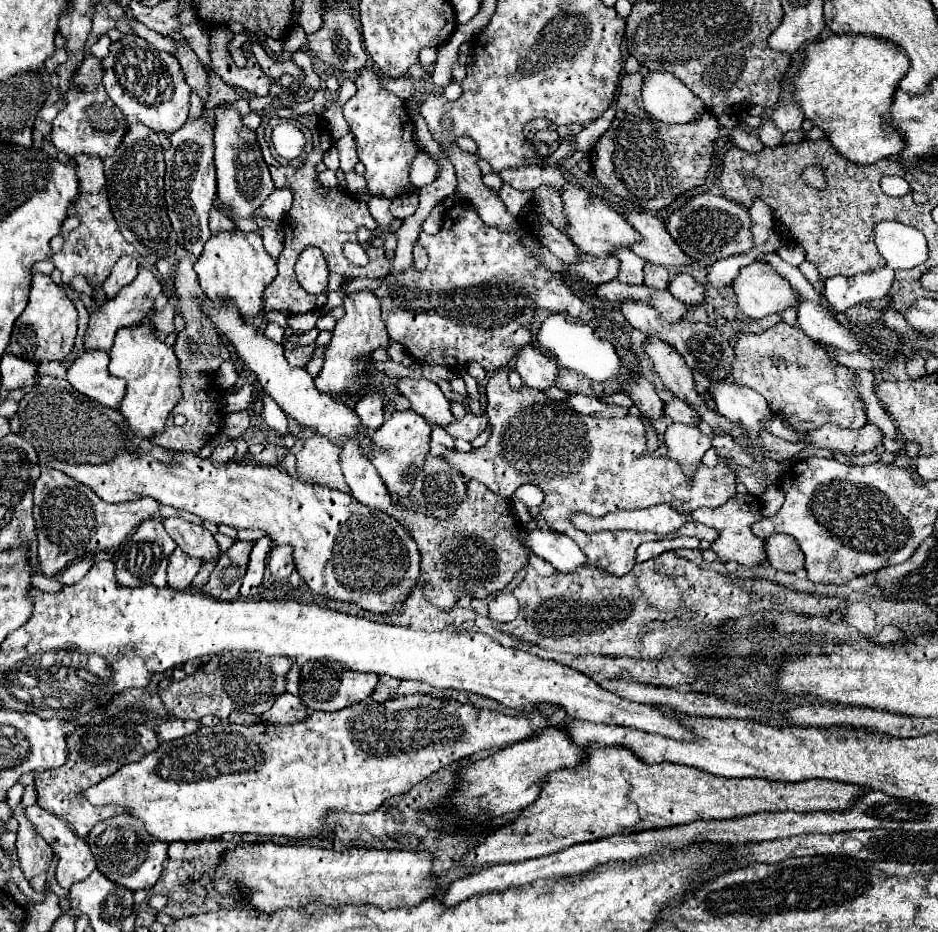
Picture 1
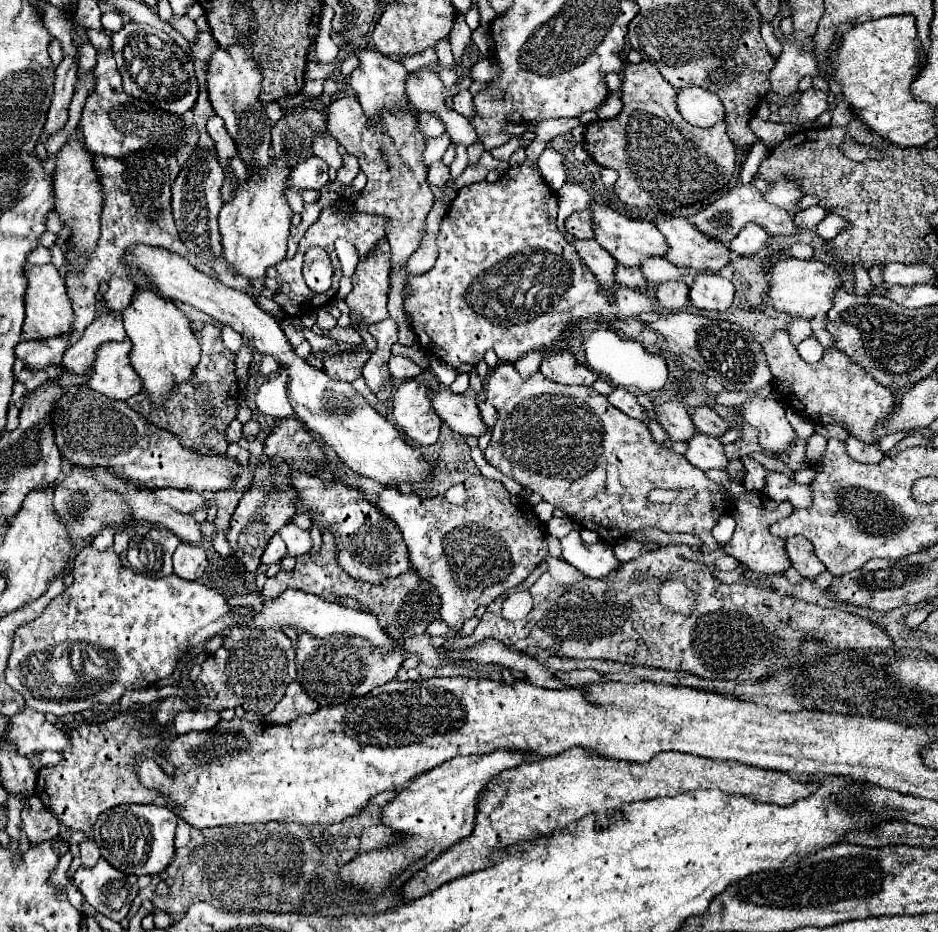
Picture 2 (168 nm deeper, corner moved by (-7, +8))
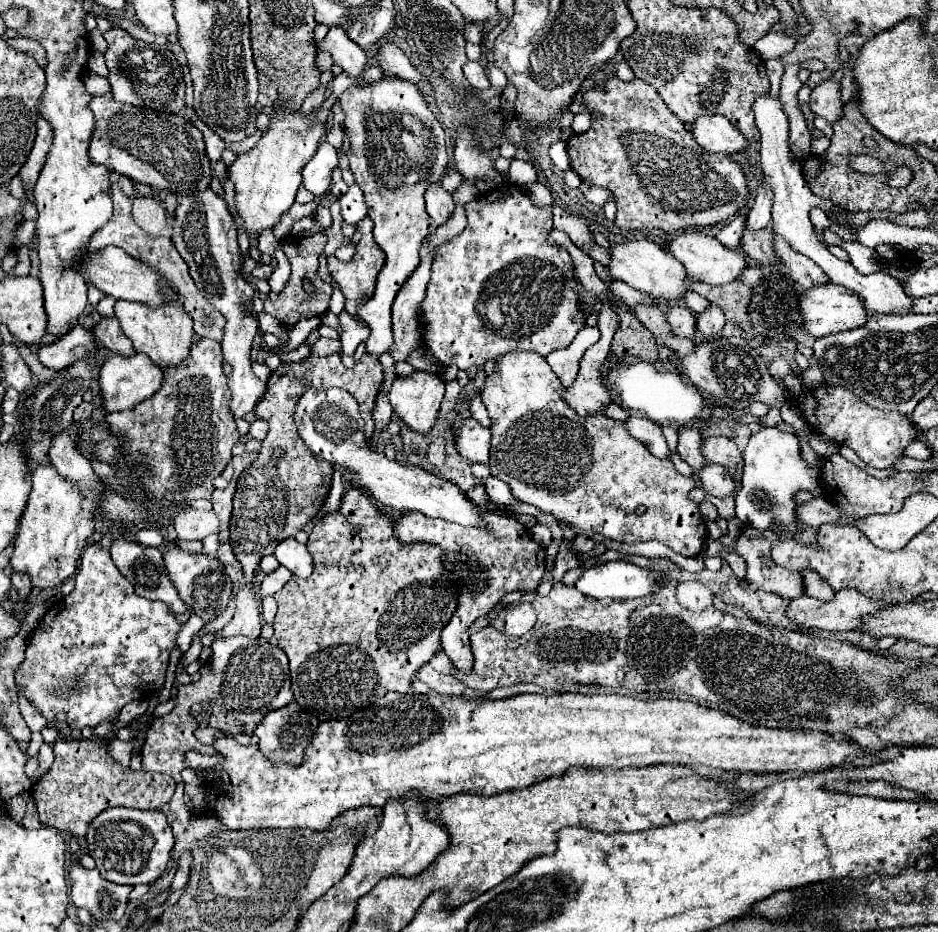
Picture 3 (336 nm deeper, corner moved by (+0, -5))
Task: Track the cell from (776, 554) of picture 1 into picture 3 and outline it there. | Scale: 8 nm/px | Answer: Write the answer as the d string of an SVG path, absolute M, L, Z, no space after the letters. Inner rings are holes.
M810 568L800 570L800 574L804 580L804 594L818 598L818 600L832 600L834 590L828 586L828 582L824 582L824 578L820 578L820 574L816 574Z

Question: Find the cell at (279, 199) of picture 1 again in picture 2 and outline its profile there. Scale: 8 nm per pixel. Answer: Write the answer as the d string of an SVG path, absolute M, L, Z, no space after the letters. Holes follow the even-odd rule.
M307 157L305 161L297 163L295 169L291 171L291 179L287 181L291 189L323 189L329 179L327 179L327 163L321 157Z

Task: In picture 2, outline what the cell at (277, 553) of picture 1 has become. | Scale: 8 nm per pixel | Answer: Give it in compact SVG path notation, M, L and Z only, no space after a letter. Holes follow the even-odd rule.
M289 523L285 525L281 531L279 531L281 539L285 541L287 545L287 553L291 557L299 557L299 555L305 555L311 551L311 537L309 537L309 531L303 531L299 529L297 525Z

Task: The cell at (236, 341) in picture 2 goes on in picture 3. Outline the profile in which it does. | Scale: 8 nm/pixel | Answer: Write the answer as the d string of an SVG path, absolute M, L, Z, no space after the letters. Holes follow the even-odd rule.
M210 188L196 190L196 192L184 192L178 196L178 206L174 212L174 232L172 232L172 244L176 246L178 254L184 258L184 262L190 268L190 276L204 298L210 300L210 304L220 310L226 318L224 338L220 342L224 360L232 366L232 374L228 376L228 386L232 392L232 414L234 418L242 418L250 410L256 408L256 404L266 394L266 382L258 380L252 372L252 360L250 360L250 348L252 340L258 330L258 320L246 310L246 304L254 298L254 288L242 278L240 272L240 246L238 246L238 232L236 224L232 222L232 214L228 212L228 206L224 198L220 198Z

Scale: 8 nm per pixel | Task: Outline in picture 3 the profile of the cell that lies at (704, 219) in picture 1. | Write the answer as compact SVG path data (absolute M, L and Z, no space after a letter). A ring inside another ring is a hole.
M774 234L772 246L774 246L774 254L784 264L788 278L792 278L802 288L828 282L828 276L810 258L796 252L780 234Z

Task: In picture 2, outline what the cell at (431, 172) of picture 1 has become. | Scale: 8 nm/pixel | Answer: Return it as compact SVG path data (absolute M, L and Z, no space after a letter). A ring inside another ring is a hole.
M437 161L437 163L431 163L429 165L429 173L427 173L427 181L431 185L433 191L439 191L443 189L443 185L449 181L449 167L443 165L443 161Z

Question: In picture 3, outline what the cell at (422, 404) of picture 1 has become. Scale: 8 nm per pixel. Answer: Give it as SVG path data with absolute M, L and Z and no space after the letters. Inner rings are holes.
M464 418L462 426L456 430L456 450L460 456L468 458L470 462L488 462L490 450L490 430L480 426L474 418Z

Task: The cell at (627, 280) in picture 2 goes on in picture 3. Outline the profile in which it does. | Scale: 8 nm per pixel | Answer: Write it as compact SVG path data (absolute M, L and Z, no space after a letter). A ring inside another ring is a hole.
M636 304L634 314L652 334L660 336L662 340L668 338L668 336L674 336L668 330L668 324L664 322L664 314L662 314L662 310L658 306L654 306L654 304Z

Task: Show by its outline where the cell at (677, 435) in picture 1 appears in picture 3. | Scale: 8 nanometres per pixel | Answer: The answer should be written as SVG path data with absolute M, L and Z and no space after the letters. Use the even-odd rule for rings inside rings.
M704 464L702 470L698 472L700 476L700 482L702 482L702 488L712 494L712 496L728 496L732 490L734 490L734 482L730 480L730 486L728 486L728 470L724 466L718 466L718 464Z

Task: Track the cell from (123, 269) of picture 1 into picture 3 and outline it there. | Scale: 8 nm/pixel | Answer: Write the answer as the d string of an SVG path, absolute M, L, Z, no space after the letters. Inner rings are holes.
M102 316L102 320L94 326L92 332L108 350L120 352L120 354L134 354L132 342L120 330L116 316Z

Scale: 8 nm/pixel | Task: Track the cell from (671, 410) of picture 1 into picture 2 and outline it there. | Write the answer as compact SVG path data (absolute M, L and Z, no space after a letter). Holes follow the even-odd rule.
M697 407L693 409L693 423L697 427L699 433L707 433L711 437L721 437L727 429L731 429L731 425L727 425L727 421L723 421L713 409L709 407Z

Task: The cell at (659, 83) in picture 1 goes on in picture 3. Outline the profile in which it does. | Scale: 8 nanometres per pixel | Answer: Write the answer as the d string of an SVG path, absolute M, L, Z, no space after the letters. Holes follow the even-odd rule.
M716 114L698 116L690 124L690 132L692 132L694 140L710 152L732 154L732 152L738 152L744 146L748 146L744 136L728 122L728 118L716 116Z

